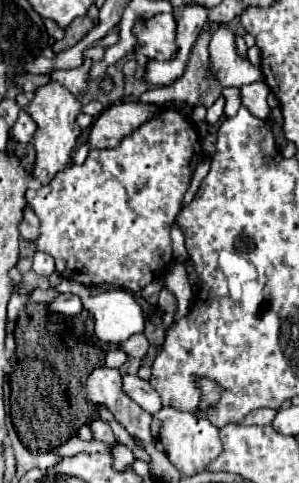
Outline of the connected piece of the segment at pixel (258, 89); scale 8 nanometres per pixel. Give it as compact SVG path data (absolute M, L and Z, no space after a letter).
M250 83L250 85L242 85L240 87L240 95L242 95L242 105L256 117L266 119L270 113L270 107L266 103L268 97L268 87L264 83Z

